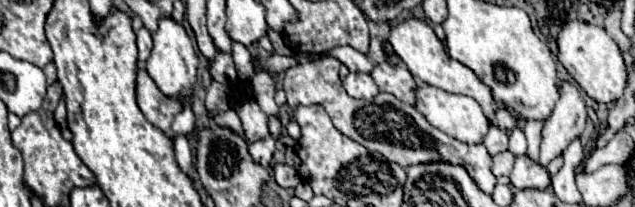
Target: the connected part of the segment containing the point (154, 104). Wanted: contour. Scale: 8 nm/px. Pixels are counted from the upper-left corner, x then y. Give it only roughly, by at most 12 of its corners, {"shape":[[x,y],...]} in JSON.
{"shape":[[138,70],[136,98],[146,120],[162,132],[182,104],[164,98],[146,70]]}

